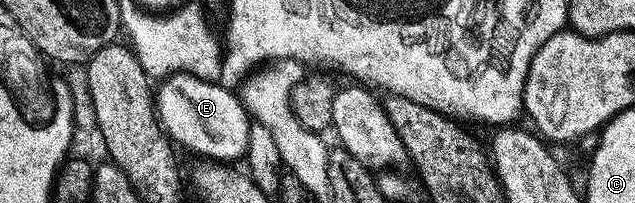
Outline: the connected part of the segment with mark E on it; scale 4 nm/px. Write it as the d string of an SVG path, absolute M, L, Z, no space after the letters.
M178 74L168 75L158 84L154 92L155 114L159 116L159 125L167 133L167 138L172 144L180 148L188 147L191 151L197 151L211 161L235 161L242 160L247 154L249 137L251 136L252 120L249 112L243 106L242 99L234 90L222 87L218 81L210 79L198 79L192 75Z

